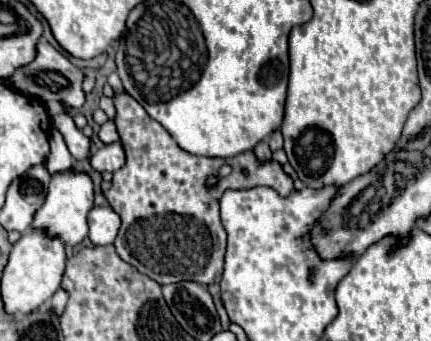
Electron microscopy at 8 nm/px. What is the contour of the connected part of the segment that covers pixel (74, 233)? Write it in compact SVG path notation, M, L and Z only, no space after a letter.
M68 169L64 173L52 175L50 189L44 205L38 209L32 227L46 229L52 237L58 235L64 243L78 245L88 235L88 211L94 207L94 183L88 173Z

